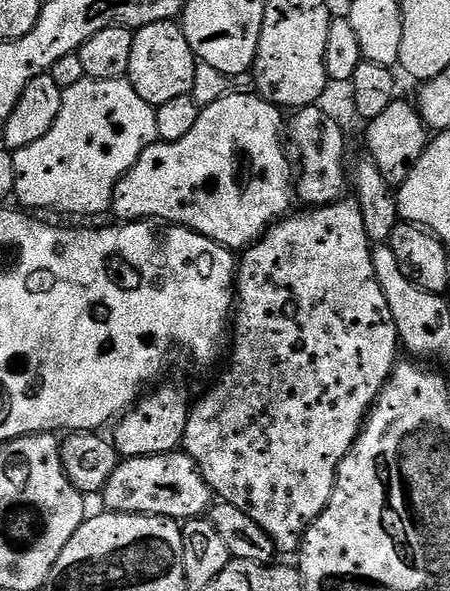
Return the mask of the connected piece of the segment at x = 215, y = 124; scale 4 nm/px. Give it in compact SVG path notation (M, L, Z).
M231 92L224 95L220 100L213 102L211 106L201 107L192 132L188 132L188 136L184 136L184 140L176 140L175 142L159 140L153 146L147 146L145 152L140 156L140 160L136 160L136 164L132 164L130 171L119 180L114 189L114 205L112 207L112 214L118 217L115 219L122 224L157 220L172 226L183 226L202 234L205 238L212 239L213 242L219 242L220 245L225 246L231 252L245 251L246 247L254 245L275 222L291 213L290 201L295 201L296 198L294 183L296 170L295 167L294 170L290 167L290 158L286 155L285 148L282 147L282 138L284 142L284 118L282 122L282 114L283 111L279 107L273 106L270 102L265 102L254 92Z

